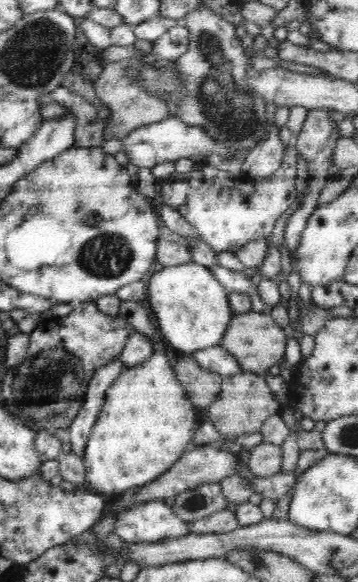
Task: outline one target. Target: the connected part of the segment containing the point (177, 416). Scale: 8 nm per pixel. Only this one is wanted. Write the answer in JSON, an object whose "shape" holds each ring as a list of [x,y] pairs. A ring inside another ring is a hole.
{"shape":[[[122,301],[119,308],[119,314],[126,316],[128,324],[132,326],[134,331],[146,332],[146,336],[152,340],[152,343],[154,343],[154,354],[152,354],[148,360],[142,362],[142,364],[138,364],[138,366],[132,366],[132,368],[125,367],[124,372],[122,372],[118,378],[114,378],[114,384],[110,384],[110,388],[106,390],[106,398],[103,402],[103,405],[101,406],[100,414],[97,416],[96,422],[92,427],[90,437],[88,437],[86,450],[83,456],[86,474],[85,481],[90,484],[92,490],[94,490],[95,493],[98,493],[102,496],[124,494],[127,492],[126,490],[130,490],[130,488],[135,490],[137,487],[141,487],[156,481],[162,474],[170,471],[170,468],[172,468],[175,463],[178,463],[178,460],[185,454],[186,450],[188,450],[188,444],[191,444],[192,435],[195,433],[196,428],[199,426],[196,420],[196,408],[192,402],[190,402],[185,383],[181,383],[177,379],[175,370],[172,366],[170,366],[170,360],[168,357],[166,357],[166,354],[162,354],[160,350],[155,350],[155,345],[161,343],[156,342],[157,340],[154,338],[157,330],[154,328],[154,325],[152,325],[152,322],[150,322],[150,315],[148,315],[148,310],[145,310],[144,306],[142,306],[140,302]]]}

